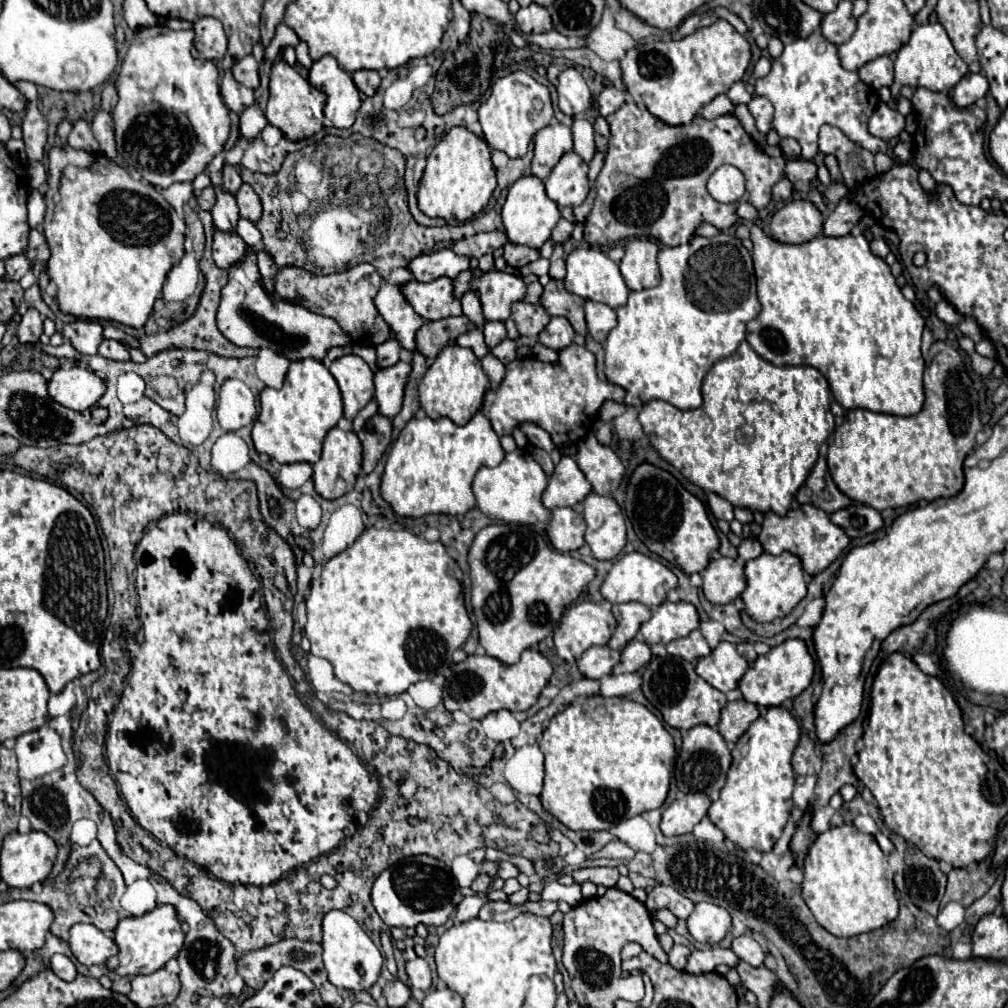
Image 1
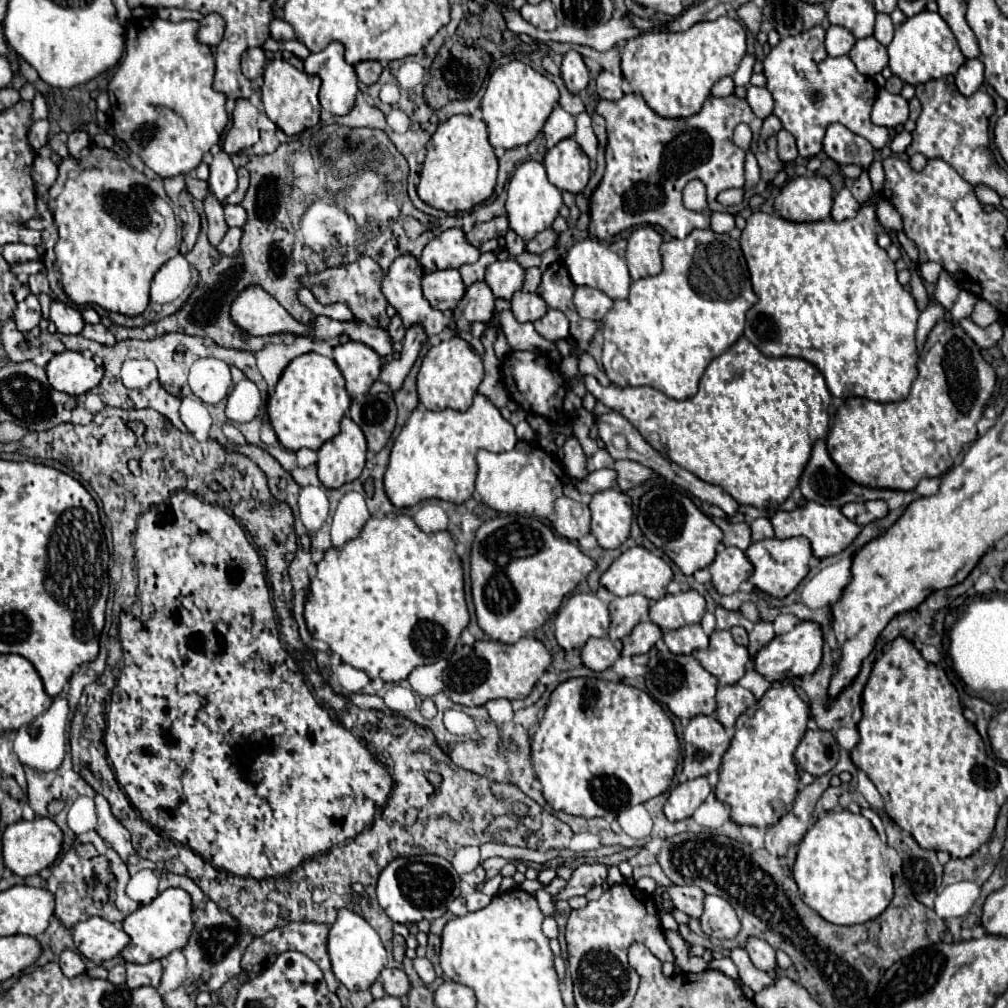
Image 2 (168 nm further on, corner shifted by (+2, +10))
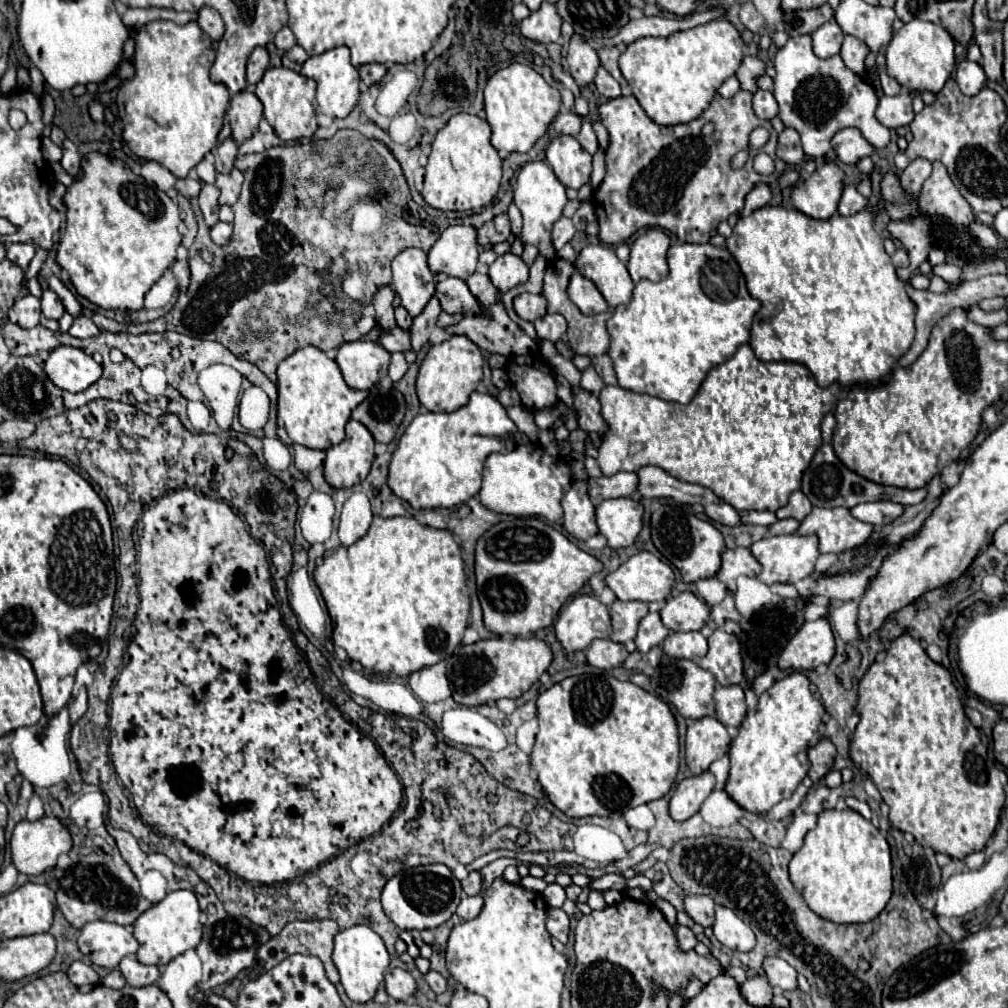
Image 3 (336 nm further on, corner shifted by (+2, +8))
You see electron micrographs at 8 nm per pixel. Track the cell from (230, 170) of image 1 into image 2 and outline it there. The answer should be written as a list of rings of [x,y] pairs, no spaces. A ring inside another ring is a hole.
[[[237,100],[233,110],[233,126],[223,142],[223,150],[227,154],[245,150],[247,144],[255,144],[259,140],[257,116],[259,110],[249,100]]]

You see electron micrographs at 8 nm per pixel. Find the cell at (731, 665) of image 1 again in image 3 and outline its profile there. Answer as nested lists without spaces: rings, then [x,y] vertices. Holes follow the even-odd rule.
[[[717,628],[709,636],[709,652],[699,658],[699,666],[709,670],[721,686],[733,686],[743,682],[743,658],[739,640],[733,634]]]

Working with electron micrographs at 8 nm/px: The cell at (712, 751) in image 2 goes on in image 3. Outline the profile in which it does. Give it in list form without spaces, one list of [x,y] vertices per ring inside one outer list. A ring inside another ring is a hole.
[[[705,716],[699,720],[693,720],[687,726],[685,736],[685,762],[691,770],[691,774],[699,776],[709,770],[709,766],[723,758],[729,750],[729,734],[725,726],[715,716]]]

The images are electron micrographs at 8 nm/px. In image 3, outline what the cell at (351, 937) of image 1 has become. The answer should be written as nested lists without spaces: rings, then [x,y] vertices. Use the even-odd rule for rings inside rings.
[[[357,924],[357,926],[337,932],[335,948],[333,948],[333,962],[341,974],[341,984],[347,992],[347,996],[353,1002],[363,1004],[375,996],[379,984],[383,982],[383,974],[389,968],[389,954],[387,954],[383,940],[379,938],[379,934],[375,934],[365,924]]]

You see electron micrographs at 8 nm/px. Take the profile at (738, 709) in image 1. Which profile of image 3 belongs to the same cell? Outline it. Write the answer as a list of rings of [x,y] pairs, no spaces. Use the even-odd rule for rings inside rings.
[[[717,686],[715,688],[715,714],[725,726],[739,726],[745,718],[747,704],[741,686]]]

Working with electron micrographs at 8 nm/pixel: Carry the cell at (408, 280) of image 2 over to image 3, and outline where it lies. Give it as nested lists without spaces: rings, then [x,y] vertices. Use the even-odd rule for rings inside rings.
[[[407,248],[393,260],[393,290],[411,318],[419,316],[435,294],[435,280],[427,266],[427,254]]]

